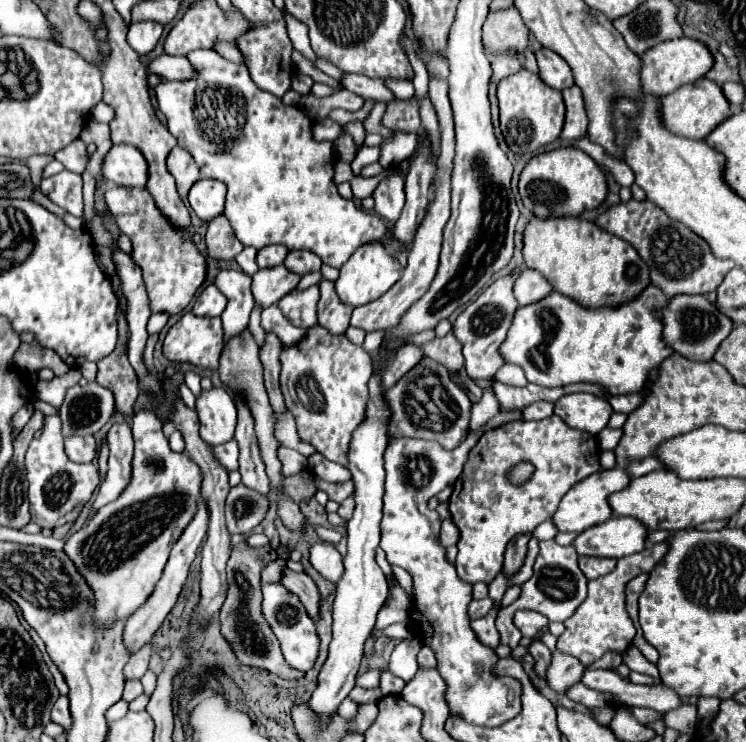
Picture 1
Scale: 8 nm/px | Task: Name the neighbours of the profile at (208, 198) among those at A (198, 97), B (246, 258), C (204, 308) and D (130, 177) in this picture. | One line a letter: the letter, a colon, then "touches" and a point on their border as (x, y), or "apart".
A: touches (223, 183)
B: apart
C: apart
D: apart

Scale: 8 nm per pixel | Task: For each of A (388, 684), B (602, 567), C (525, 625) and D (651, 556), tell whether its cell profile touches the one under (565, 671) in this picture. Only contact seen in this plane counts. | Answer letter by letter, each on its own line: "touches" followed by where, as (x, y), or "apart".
A: apart
B: apart
C: apart
D: touches (572, 656)

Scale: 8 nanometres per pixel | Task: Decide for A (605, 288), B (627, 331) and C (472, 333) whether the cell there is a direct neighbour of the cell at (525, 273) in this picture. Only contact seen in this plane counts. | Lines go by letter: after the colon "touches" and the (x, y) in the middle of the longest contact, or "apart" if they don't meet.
A: touches (540, 274)
B: touches (536, 301)
C: touches (513, 290)

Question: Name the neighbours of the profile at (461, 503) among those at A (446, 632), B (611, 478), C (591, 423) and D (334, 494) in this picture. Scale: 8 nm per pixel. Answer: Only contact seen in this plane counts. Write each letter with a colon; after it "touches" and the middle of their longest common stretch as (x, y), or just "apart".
A: touches (477, 442)
B: touches (569, 489)
C: touches (573, 427)
D: apart

